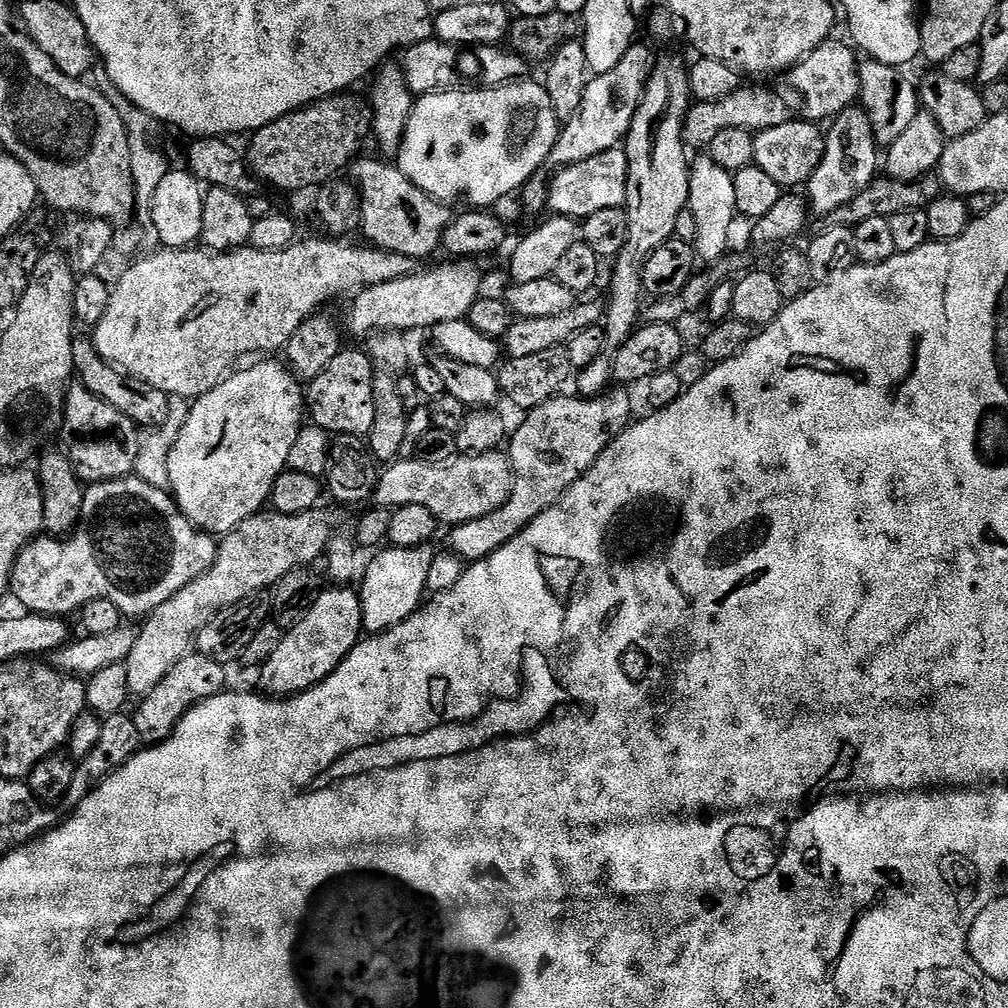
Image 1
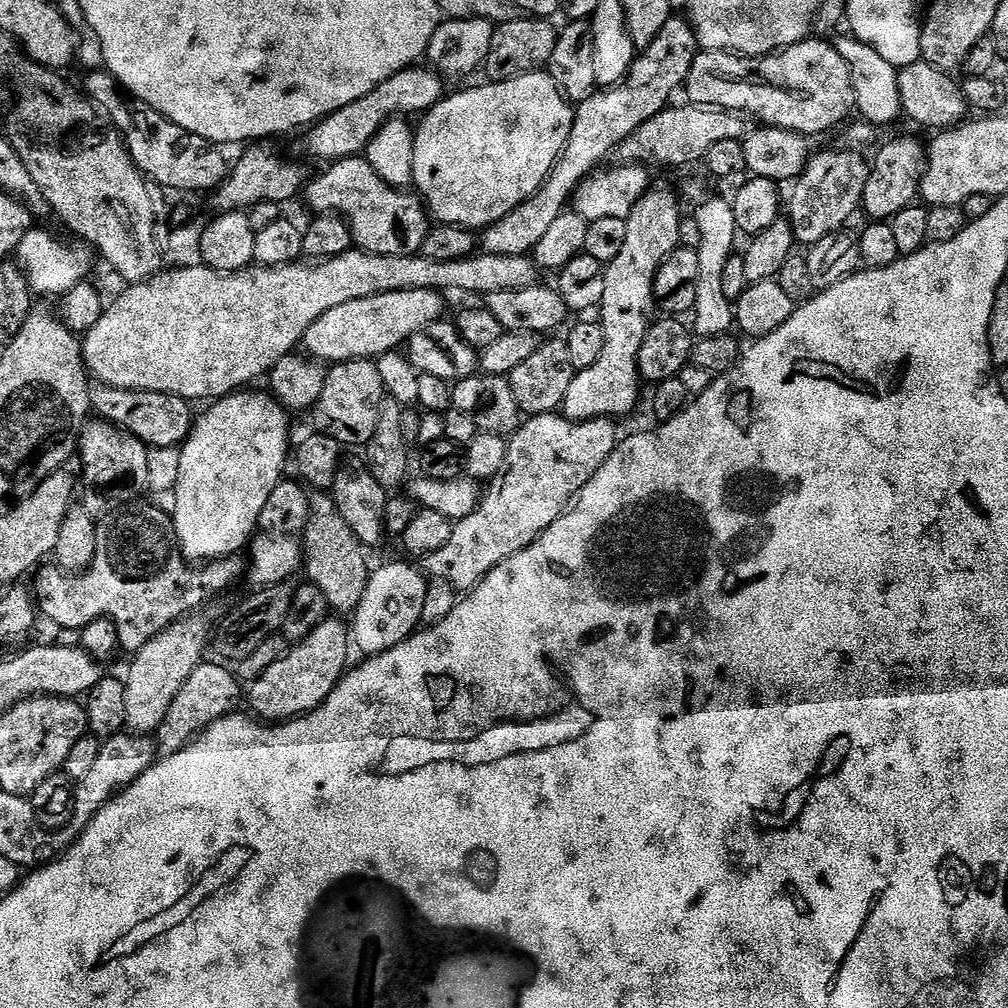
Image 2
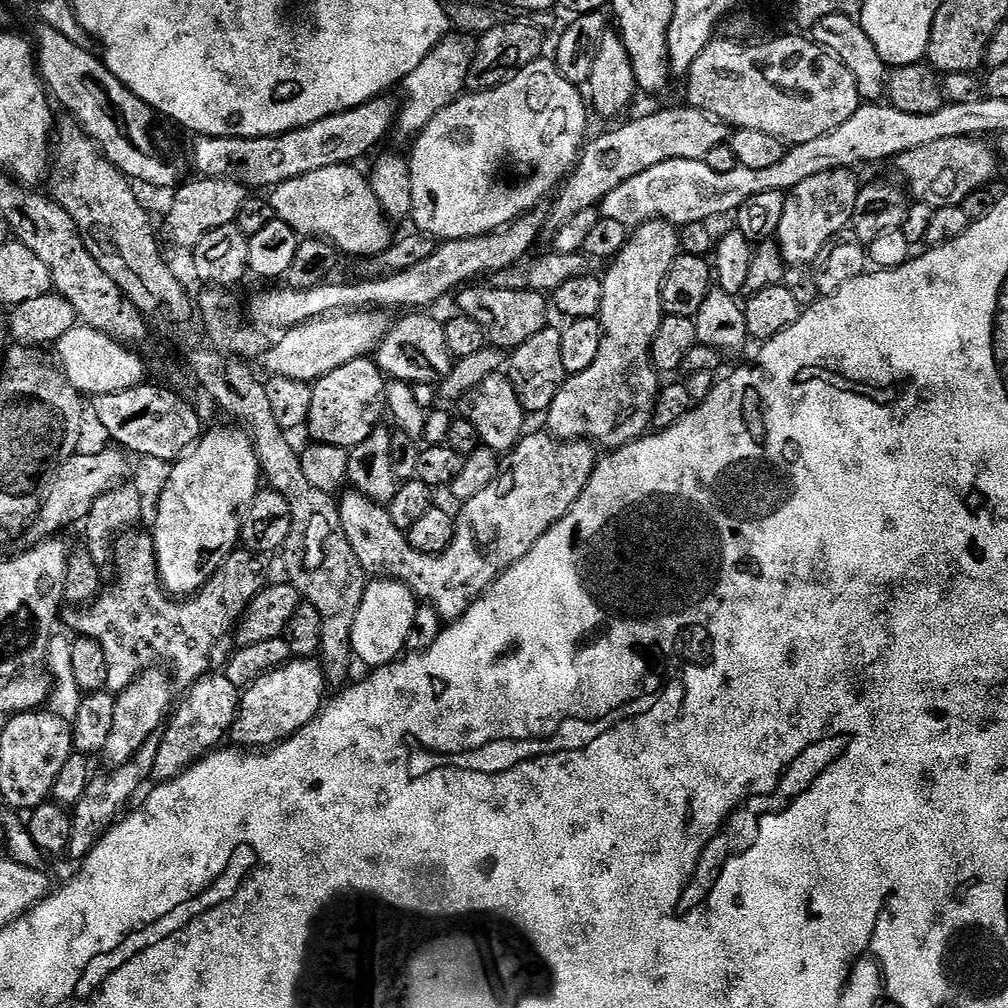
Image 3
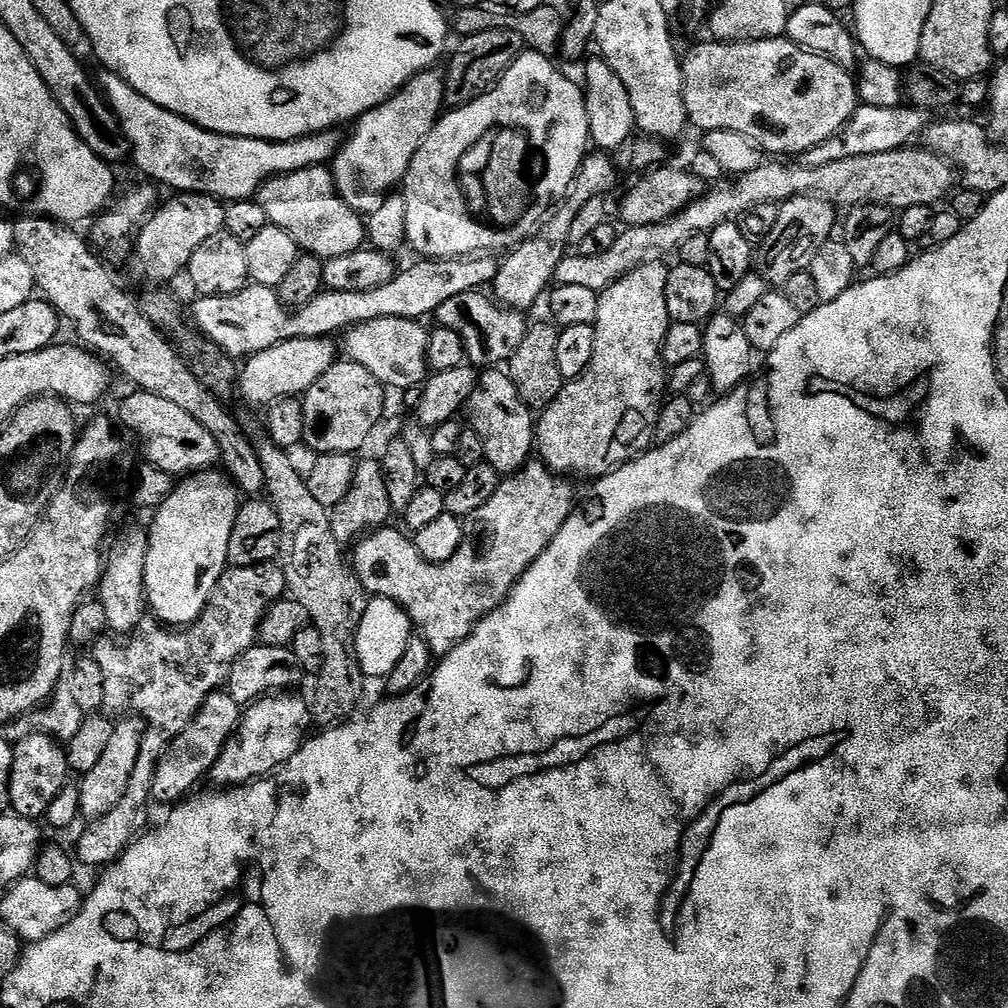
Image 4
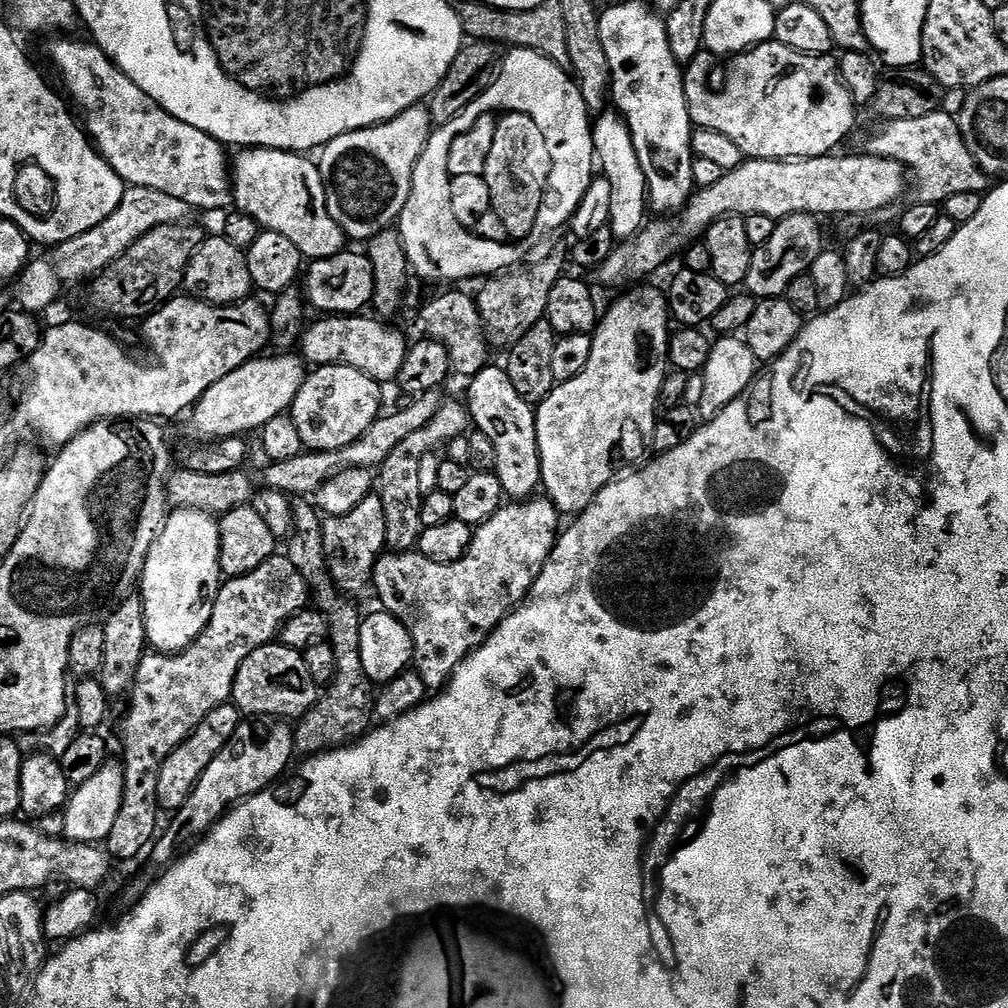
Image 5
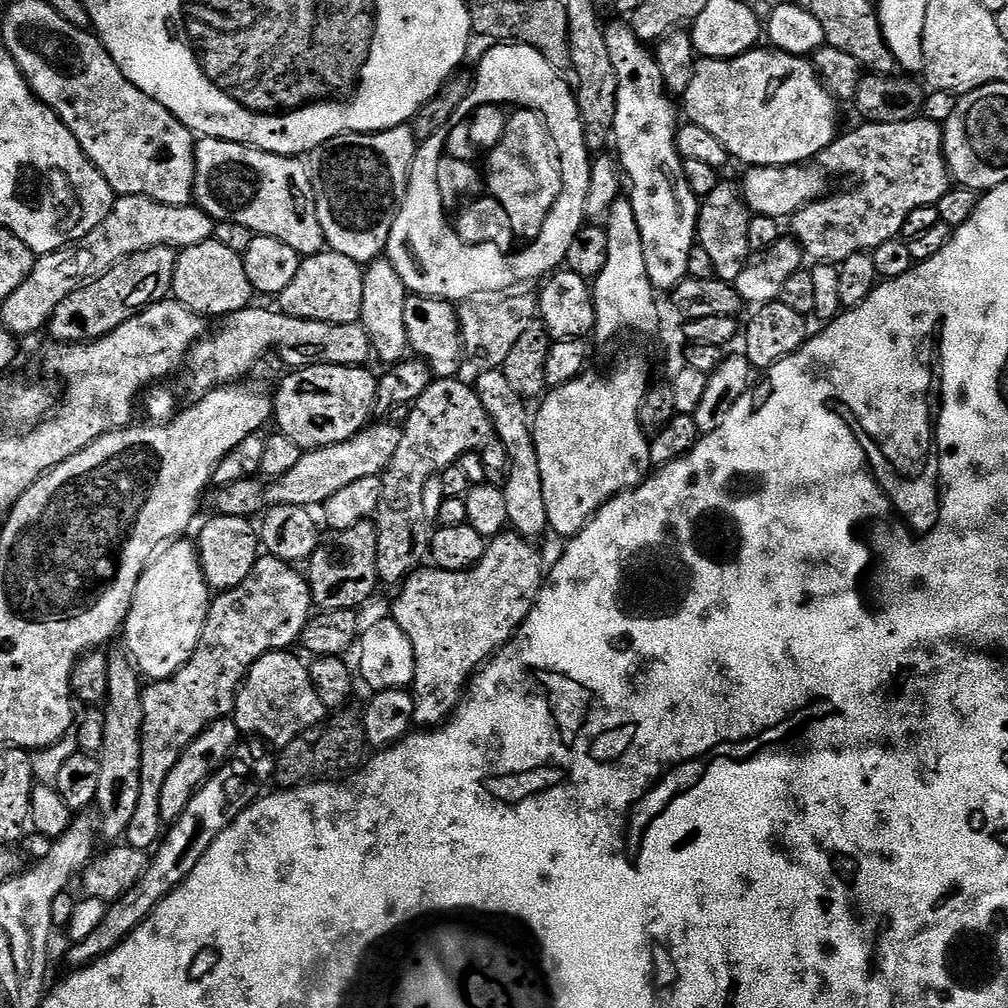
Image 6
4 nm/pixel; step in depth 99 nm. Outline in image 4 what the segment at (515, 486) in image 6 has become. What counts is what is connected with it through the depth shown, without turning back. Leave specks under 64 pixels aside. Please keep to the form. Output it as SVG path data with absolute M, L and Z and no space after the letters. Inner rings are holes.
M484 370L479 373L474 394L470 394L466 405L468 412L467 423L482 438L484 447L484 459L495 472L511 474L523 468L528 463L534 452L536 442L536 424L534 423L533 409L525 404L523 398L518 394L512 377L504 370Z

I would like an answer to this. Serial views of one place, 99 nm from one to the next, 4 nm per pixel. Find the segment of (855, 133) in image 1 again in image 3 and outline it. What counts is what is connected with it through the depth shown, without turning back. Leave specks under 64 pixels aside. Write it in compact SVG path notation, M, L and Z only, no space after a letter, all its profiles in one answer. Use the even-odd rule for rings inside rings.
M847 168L814 174L806 182L798 182L784 197L782 216L774 233L780 257L788 266L808 266L829 240L837 239L852 218L854 198L858 198L861 185L856 184L853 173Z

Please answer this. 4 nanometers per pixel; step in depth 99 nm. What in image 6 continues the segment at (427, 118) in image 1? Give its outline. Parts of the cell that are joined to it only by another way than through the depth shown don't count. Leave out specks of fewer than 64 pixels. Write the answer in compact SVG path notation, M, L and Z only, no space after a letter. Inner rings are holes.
M497 43L480 60L480 69L474 72L474 83L468 99L462 102L460 112L471 113L488 104L509 106L514 104L517 109L528 109L540 113L549 130L552 132L556 143L558 154L561 156L562 166L562 190L546 218L545 226L536 240L531 241L521 250L505 254L502 250L492 244L468 245L459 236L453 221L448 221L446 205L439 190L438 178L436 177L436 165L429 162L424 154L417 155L416 161L412 163L412 173L408 179L408 189L404 195L404 201L400 204L400 213L396 215L396 221L392 227L392 239L387 249L387 259L395 262L401 269L400 277L409 293L418 296L431 296L433 300L447 300L449 302L472 302L477 298L487 297L489 294L504 294L515 284L524 284L527 280L543 281L552 275L567 261L568 251L574 238L578 238L581 228L585 227L588 216L588 195L590 194L590 174L592 173L593 157L587 148L584 137L583 118L580 117L579 102L573 85L567 84L562 77L556 76L557 65L546 62L546 58L538 50L534 50L525 44L501 44ZM412 260L420 272L407 272Z

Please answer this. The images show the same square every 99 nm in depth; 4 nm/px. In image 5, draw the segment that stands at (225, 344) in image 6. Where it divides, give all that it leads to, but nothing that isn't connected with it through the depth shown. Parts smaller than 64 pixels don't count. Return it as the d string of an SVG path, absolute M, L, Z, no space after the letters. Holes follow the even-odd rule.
M335 314L325 315L323 318L316 318L312 325L309 323L303 329L303 335L299 339L298 352L305 365L323 366L325 364L341 364L350 366L354 370L362 370L372 380L377 382L395 381L398 370L402 370L402 362L406 362L409 341L396 328L391 328L391 323L380 318L373 318L368 314L353 314L351 316L338 316Z

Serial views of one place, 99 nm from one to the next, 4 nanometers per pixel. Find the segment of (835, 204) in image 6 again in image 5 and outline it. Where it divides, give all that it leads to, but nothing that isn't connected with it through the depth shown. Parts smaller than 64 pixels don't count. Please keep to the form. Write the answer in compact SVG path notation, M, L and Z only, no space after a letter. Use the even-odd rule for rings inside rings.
M939 111L925 114L922 118L906 118L905 120L889 120L868 141L863 151L869 156L888 158L902 165L910 177L910 192L913 192L915 203L943 205L946 198L954 198L954 194L987 193L990 188L990 177L974 162L972 151L960 133L959 119Z

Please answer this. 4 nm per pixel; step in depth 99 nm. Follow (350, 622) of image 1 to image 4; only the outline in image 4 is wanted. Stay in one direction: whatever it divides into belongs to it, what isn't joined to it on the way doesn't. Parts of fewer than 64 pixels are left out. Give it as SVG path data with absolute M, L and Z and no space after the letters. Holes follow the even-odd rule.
M291 691L269 694L253 700L243 709L240 724L234 738L226 742L218 762L214 762L210 780L216 786L239 786L251 784L254 780L271 777L294 754L309 735L308 724L313 723L309 701L300 696L292 696Z

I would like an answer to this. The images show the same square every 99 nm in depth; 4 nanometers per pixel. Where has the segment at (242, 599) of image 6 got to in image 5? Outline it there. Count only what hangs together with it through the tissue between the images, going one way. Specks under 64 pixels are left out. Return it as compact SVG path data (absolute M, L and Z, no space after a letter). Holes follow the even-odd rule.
M277 554L262 562L262 566L250 570L250 574L233 576L221 583L206 630L202 630L199 638L190 646L186 646L186 650L175 654L152 650L142 658L132 683L132 705L124 716L124 801L106 841L106 851L113 861L132 860L135 856L140 856L143 852L145 855L149 851L150 845L158 836L158 774L162 762L170 758L172 751L195 730L198 722L206 718L206 714L210 714L210 710L218 710L218 706L231 701L238 666L242 666L242 662L246 662L246 658L250 658L254 650L273 643L279 637L284 623L294 618L294 614L305 611L309 604L308 583L304 581L294 562L290 562L287 554Z

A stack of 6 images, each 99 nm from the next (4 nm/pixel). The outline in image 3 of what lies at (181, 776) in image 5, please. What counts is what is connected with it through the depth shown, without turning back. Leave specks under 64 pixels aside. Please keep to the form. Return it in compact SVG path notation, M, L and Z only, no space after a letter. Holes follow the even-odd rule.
M223 671L207 672L193 684L187 685L185 692L188 693L181 700L179 697L160 736L158 758L154 758L152 767L153 781L173 780L185 769L192 767L197 760L203 760L213 750L219 749L223 745L220 743L224 736L226 740L231 733L232 725L236 722L236 713L240 711L241 689L236 688L234 682L224 676Z

